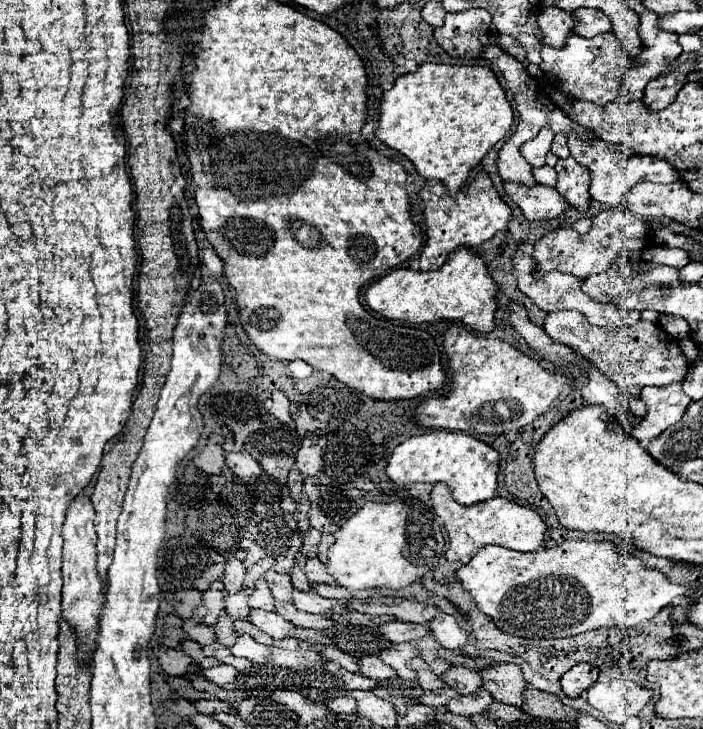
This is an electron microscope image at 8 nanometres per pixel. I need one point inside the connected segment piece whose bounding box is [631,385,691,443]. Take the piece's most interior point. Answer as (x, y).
(665, 405)

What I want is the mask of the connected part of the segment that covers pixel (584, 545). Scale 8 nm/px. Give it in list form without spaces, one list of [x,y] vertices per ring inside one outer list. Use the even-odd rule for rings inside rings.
[[[565,541],[551,549],[535,553],[517,553],[499,545],[483,547],[477,555],[457,571],[457,579],[477,601],[479,609],[489,615],[501,631],[529,639],[561,639],[593,631],[599,627],[635,627],[655,617],[675,597],[685,593],[685,587],[673,583],[661,571],[647,567],[639,557],[625,557],[613,541]]]

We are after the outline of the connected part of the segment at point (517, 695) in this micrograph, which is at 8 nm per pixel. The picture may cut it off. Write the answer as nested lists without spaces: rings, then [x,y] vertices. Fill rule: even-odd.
[[[515,663],[495,665],[481,671],[483,677],[483,689],[493,695],[493,699],[521,707],[523,703],[523,691],[527,689],[527,681],[523,677],[523,671]]]

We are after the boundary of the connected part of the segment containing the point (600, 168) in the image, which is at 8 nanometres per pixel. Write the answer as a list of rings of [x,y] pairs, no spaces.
[[[569,135],[569,151],[571,157],[577,159],[579,163],[583,163],[585,167],[589,167],[591,171],[591,199],[599,201],[599,203],[607,203],[607,205],[621,205],[623,197],[627,195],[627,191],[631,191],[631,187],[635,187],[641,181],[653,181],[653,183],[673,183],[679,179],[677,171],[655,157],[643,157],[637,155],[631,149],[623,149],[619,151],[615,145],[597,139],[597,143],[587,143],[583,139],[579,139],[579,135]]]

